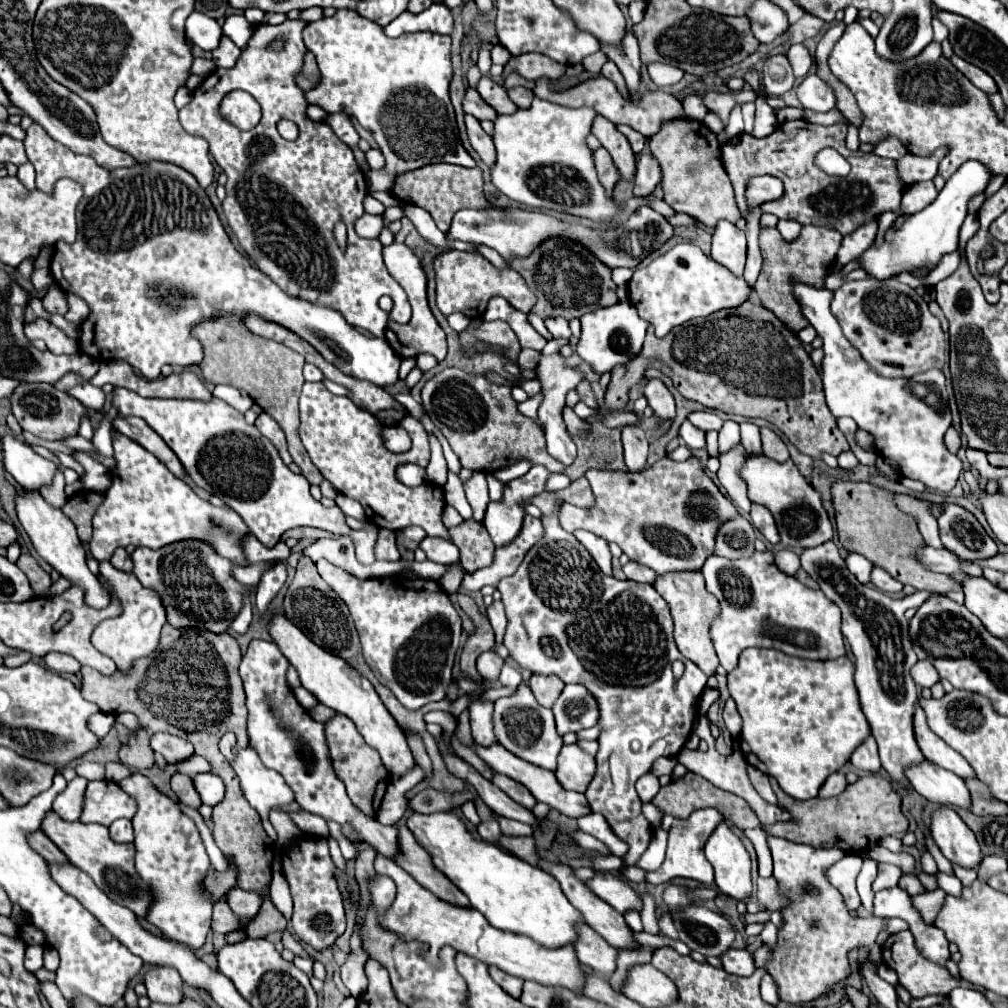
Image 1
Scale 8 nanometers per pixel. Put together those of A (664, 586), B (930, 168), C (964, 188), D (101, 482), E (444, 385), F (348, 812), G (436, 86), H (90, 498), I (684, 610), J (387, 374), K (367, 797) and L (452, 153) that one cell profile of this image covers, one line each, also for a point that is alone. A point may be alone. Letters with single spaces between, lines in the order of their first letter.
A I
B
C
D
E
F
G L
H
J
K

